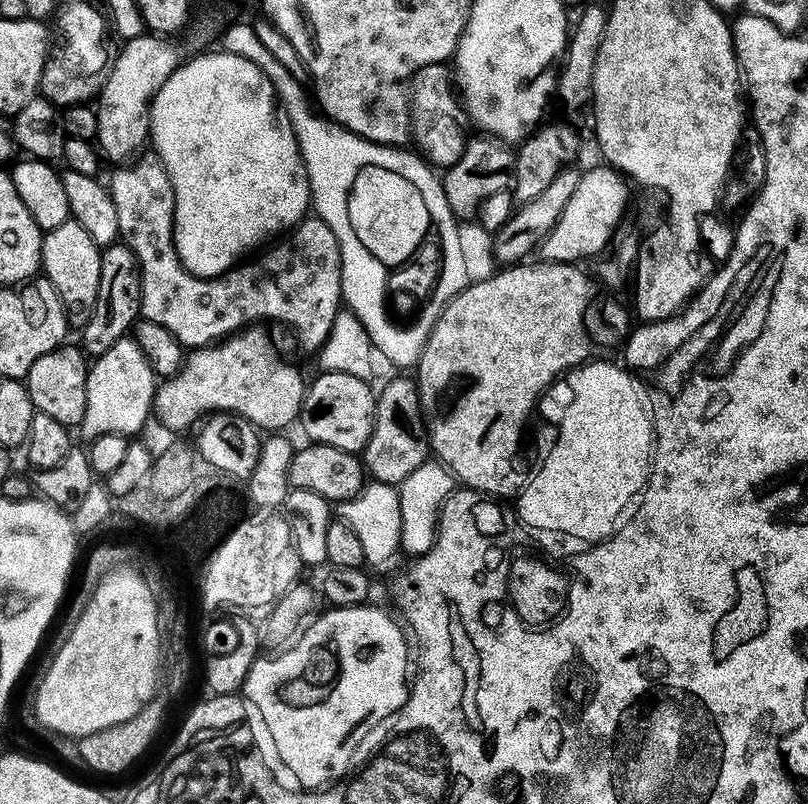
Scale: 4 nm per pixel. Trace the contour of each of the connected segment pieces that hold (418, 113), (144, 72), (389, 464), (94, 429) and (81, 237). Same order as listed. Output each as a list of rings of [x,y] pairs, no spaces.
[[[443,63],[424,66],[416,72],[412,92],[412,133],[419,155],[429,165],[446,170],[454,162],[458,162],[458,158],[462,158],[470,139],[468,124],[470,125],[470,116],[458,91],[453,69]]]
[[[145,34],[127,41],[123,45],[124,49],[121,50],[120,57],[117,60],[115,57],[111,61],[110,71],[107,73],[108,81],[105,82],[104,89],[101,92],[99,89],[98,111],[101,117],[101,128],[98,148],[104,156],[106,154],[112,160],[120,160],[116,162],[124,162],[135,157],[137,155],[135,152],[144,143],[146,145],[149,143],[152,101],[182,63],[182,56],[176,53],[175,46],[168,40],[171,39],[160,34]]]
[[[389,379],[387,381],[389,384],[381,392],[379,389],[376,396],[374,426],[362,453],[362,463],[365,473],[373,481],[398,486],[427,461],[428,446],[422,439],[421,433],[419,436],[418,433],[412,432],[412,420],[408,417],[412,408],[414,412],[414,406],[420,402],[420,396],[416,393],[415,379],[394,379]]]
[[[123,338],[95,357],[87,369],[84,418],[78,432],[91,442],[102,434],[135,437],[153,415],[152,399],[156,396],[158,377],[135,339]]]
[[[69,218],[62,226],[43,233],[40,242],[40,263],[43,275],[52,283],[64,311],[73,325],[81,326],[88,320],[98,294],[98,282],[101,275],[100,261],[102,249],[78,226],[78,222]]]

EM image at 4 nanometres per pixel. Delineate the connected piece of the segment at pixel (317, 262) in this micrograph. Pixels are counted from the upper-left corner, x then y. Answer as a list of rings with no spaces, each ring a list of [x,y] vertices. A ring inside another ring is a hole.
[[[137,159],[137,164],[129,163],[127,166],[120,166],[116,173],[112,176],[112,184],[110,183],[110,191],[112,193],[112,201],[114,202],[114,210],[118,210],[118,226],[120,227],[120,236],[125,247],[133,253],[136,258],[136,267],[139,269],[140,278],[140,311],[139,315],[143,319],[150,322],[158,322],[158,326],[166,326],[166,330],[170,330],[170,334],[174,334],[176,341],[185,349],[206,348],[210,344],[217,343],[249,326],[259,325],[260,320],[277,320],[280,324],[293,324],[296,327],[296,340],[300,343],[300,348],[304,352],[315,353],[321,349],[326,343],[331,327],[334,326],[336,313],[341,311],[342,297],[340,295],[340,247],[338,246],[338,238],[334,238],[334,230],[330,230],[330,226],[326,226],[326,222],[319,216],[312,214],[300,221],[296,225],[298,229],[298,246],[296,248],[284,248],[279,242],[271,245],[272,252],[268,252],[256,264],[256,272],[252,272],[248,276],[248,284],[242,277],[236,273],[236,270],[229,271],[223,276],[213,276],[205,278],[203,276],[195,276],[194,273],[186,271],[180,259],[176,256],[176,247],[172,244],[172,212],[176,209],[176,199],[174,198],[174,190],[172,183],[168,177],[168,171],[164,169],[159,159],[152,160]]]

